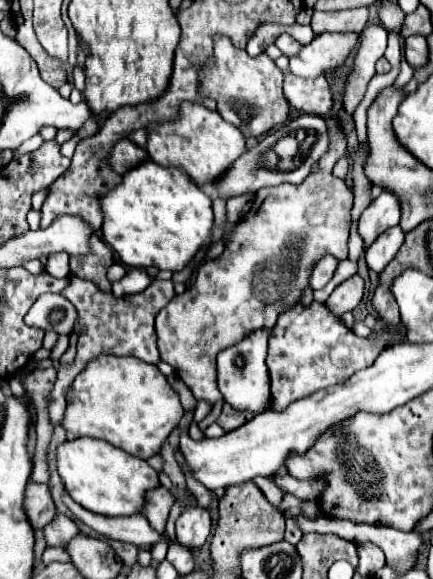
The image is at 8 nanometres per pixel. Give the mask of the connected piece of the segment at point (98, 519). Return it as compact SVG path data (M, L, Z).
M64 489L64 495L62 495L62 501L66 503L66 507L74 513L74 517L78 517L80 521L84 521L88 527L92 527L96 533L100 533L100 535L104 535L104 537L108 537L108 539L120 539L120 541L126 541L126 543L132 543L132 545L136 545L136 547L146 547L146 549L150 549L152 545L156 545L158 541L165 540L168 545L171 545L173 541L171 540L166 533L160 534L156 533L152 527L150 527L150 523L144 519L144 515L140 515L140 513L136 513L136 515L128 515L128 517L106 517L106 515L98 515L98 513L92 513L92 511L88 511L88 509L84 509L82 505L78 505L70 495Z

